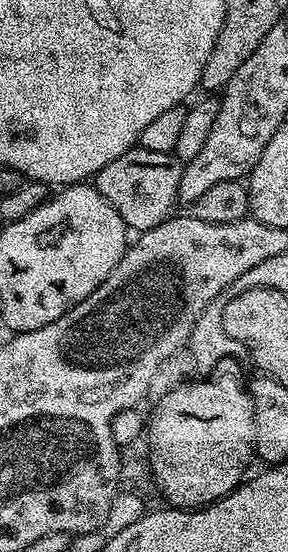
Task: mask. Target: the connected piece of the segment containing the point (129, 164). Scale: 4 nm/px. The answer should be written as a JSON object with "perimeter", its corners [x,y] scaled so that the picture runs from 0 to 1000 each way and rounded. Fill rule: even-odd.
{"perimeter":[[[483,266],[410,281],[396,295],[368,295],[326,322],[333,344],[410,382],[434,408],[458,418],[531,415],[601,391],[625,355],[628,293],[594,277],[507,274]]]}

